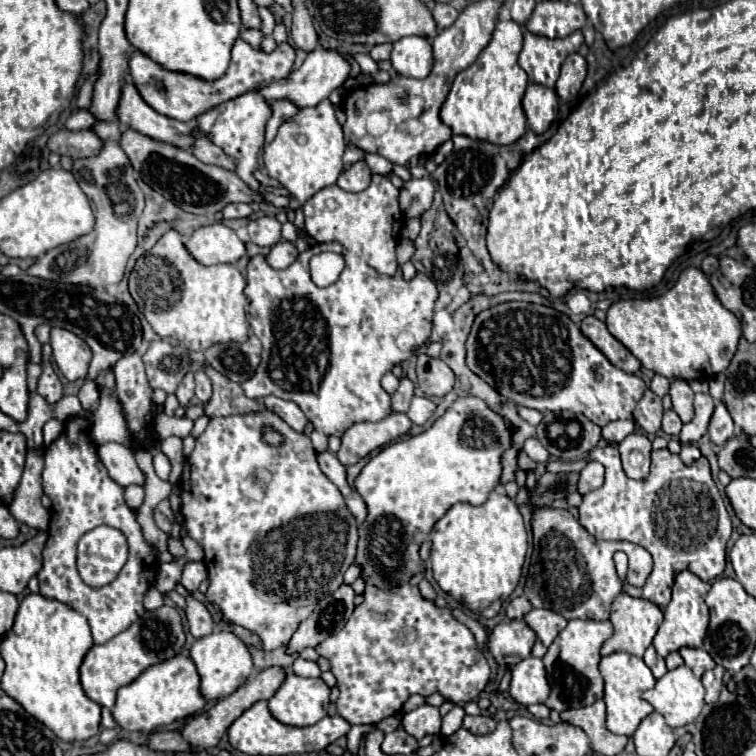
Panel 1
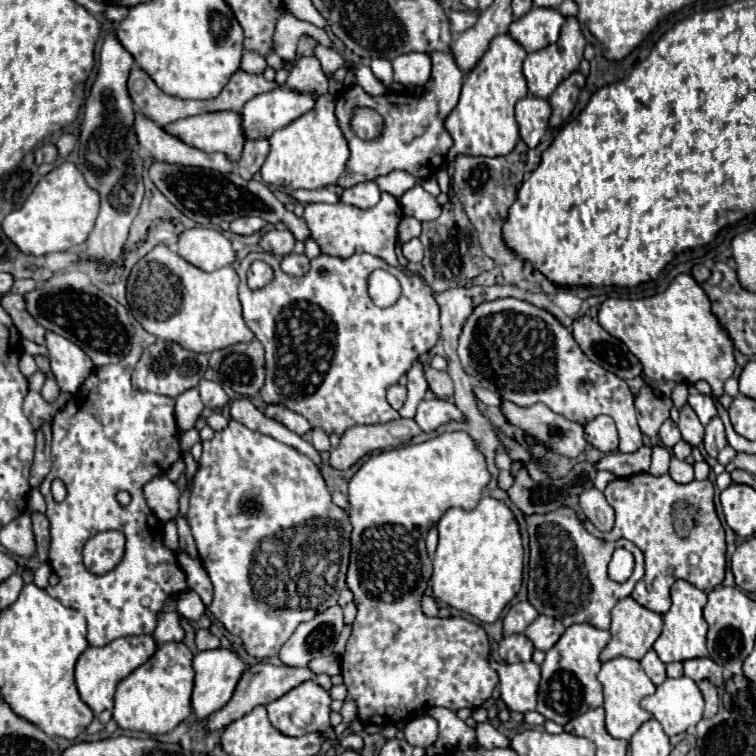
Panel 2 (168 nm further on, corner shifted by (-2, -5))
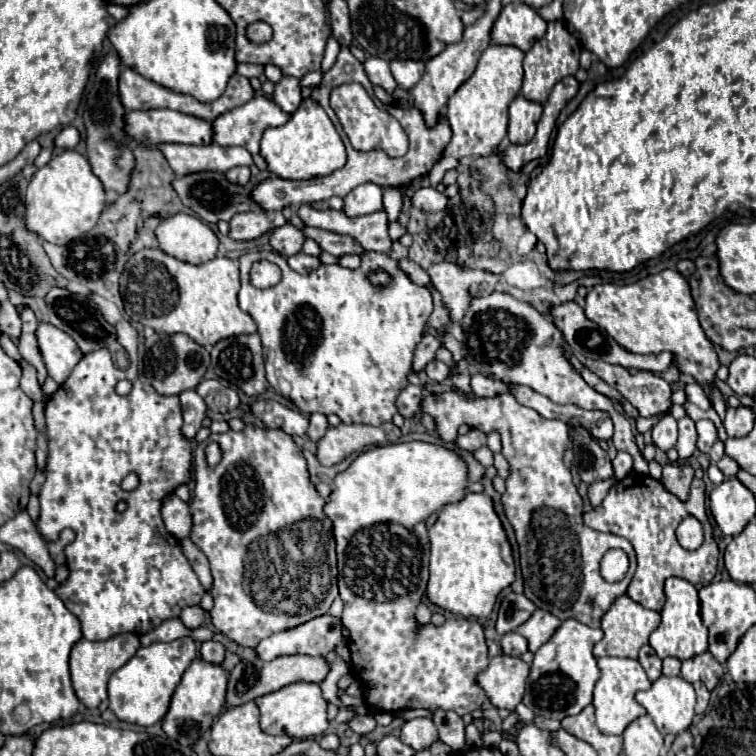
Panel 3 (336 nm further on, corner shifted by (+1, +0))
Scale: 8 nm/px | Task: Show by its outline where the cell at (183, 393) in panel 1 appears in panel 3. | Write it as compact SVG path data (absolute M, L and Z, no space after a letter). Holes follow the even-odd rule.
M185 390L179 394L179 398L183 406L183 434L185 438L193 440L207 414L207 406L205 400L195 390Z

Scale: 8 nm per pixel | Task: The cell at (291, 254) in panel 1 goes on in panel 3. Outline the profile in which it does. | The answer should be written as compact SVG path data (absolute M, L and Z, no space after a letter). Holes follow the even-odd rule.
M303 252L289 256L287 262L289 262L289 266L291 266L295 272L299 272L299 274L309 274L311 270L315 270L315 268L321 264L319 258L309 256L309 254L303 254Z

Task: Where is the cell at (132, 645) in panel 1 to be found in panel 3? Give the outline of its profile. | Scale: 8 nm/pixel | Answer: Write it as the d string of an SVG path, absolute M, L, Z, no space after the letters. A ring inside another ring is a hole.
M119 634L119 636L113 636L105 642L91 642L91 640L81 638L73 646L71 658L69 658L71 682L73 682L73 690L75 690L77 698L87 708L97 708L107 698L107 680L109 680L109 676L115 670L119 670L129 658L133 658L137 648L139 648L139 636L137 634Z

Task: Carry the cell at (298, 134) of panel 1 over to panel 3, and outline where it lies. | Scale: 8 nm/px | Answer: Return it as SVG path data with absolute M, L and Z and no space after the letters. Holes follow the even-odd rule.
M311 98L303 100L297 112L293 112L283 126L265 130L261 138L261 156L267 160L269 172L287 180L307 180L315 176L327 176L343 168L347 162L341 136L337 134L325 110Z

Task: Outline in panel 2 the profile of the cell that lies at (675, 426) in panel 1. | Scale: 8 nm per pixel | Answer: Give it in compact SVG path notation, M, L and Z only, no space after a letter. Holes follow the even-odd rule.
M666 419L664 425L660 427L660 439L662 439L664 447L674 447L682 439L680 429L678 429L678 425L672 419Z

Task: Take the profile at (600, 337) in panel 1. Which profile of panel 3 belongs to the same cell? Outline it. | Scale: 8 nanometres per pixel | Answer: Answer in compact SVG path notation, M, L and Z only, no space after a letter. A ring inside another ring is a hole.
M565 302L565 304L557 304L557 306L551 306L549 308L549 316L553 318L553 324L561 330L567 346L579 356L579 358L601 358L603 362L609 362L609 364L619 364L623 368L639 368L639 370L647 370L647 372L653 372L653 374L661 374L665 372L671 362L673 362L673 354L669 352L661 352L661 354L651 354L651 356L639 356L639 354L631 354L627 350L623 350L615 340L611 340L607 336L607 332L597 326L595 322L591 322L589 318L585 318L583 314L583 308L575 302Z

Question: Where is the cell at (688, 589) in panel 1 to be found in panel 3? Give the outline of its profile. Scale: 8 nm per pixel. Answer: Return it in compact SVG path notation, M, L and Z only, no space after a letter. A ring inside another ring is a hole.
M667 578L665 580L665 596L667 596L667 602L661 610L663 620L649 638L649 644L657 652L657 656L659 658L673 656L679 660L689 660L697 654L707 652L707 628L701 622L697 588L683 578Z

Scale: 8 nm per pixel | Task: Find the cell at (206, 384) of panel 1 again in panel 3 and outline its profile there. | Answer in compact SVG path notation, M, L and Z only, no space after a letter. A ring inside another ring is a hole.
M203 380L195 390L213 412L225 414L239 406L237 392L233 388L225 388L219 380Z

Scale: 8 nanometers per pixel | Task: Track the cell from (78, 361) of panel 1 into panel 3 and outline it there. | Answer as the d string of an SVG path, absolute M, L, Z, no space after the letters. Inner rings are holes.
M43 322L37 326L37 342L49 376L57 384L63 384L77 362L83 358L75 340L57 326Z

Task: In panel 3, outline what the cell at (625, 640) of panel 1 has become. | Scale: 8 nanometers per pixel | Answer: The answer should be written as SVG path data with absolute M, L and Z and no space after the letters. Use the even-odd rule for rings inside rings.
M629 596L617 598L611 608L605 612L601 620L601 630L605 632L603 640L599 640L593 648L593 654L599 656L625 656L625 658L637 658L637 652L643 644L647 644L649 634L659 626L661 614L643 608L641 604L633 602Z

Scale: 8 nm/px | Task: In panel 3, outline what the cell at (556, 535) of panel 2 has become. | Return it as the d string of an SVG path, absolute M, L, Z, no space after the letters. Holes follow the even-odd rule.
M451 390L439 396L429 394L423 400L421 410L435 418L437 432L445 442L453 442L453 426L463 422L485 434L491 430L499 432L503 442L503 456L509 462L509 476L505 480L507 492L501 496L501 504L519 542L521 572L525 574L525 596L537 608L545 608L559 620L575 618L589 628L599 628L603 614L609 610L615 598L625 594L631 582L635 570L635 552L625 538L603 534L583 524L583 500L571 480L569 468L563 464L563 452L569 444L567 424L561 420L543 418L533 408L519 404L511 394L473 398L469 394ZM609 548L623 548L631 558L631 568L625 574L623 582L609 584L599 574L599 560ZM529 568L533 580L547 578L553 590L553 598L549 598L541 586L533 586L533 582L527 584Z

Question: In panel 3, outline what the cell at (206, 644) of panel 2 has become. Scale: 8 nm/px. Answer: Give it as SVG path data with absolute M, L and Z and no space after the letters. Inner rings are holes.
M209 640L209 642L203 642L203 644L201 644L199 654L201 654L201 660L205 660L205 662L211 662L211 664L223 664L223 658L225 658L225 646L219 644L219 642Z

